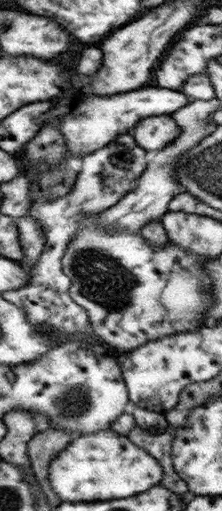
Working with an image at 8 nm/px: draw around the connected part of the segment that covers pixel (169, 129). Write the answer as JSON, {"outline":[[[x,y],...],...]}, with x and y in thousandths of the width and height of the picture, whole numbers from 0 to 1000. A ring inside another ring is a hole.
{"outline":[[[676,227],[667,235],[626,235],[586,262],[604,278],[653,295],[730,294],[752,288],[806,262],[811,249],[784,243],[766,227]]]}

